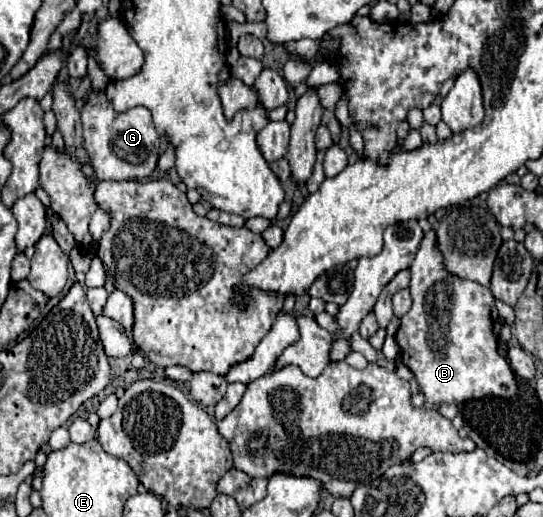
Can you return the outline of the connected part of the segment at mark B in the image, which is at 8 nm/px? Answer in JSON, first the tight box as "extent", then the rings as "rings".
{"extent":[396,229,516,407],"rings":[[[432,229],[424,233],[414,263],[410,265],[410,293],[414,303],[412,309],[400,319],[402,323],[396,333],[396,341],[400,345],[404,365],[416,375],[422,395],[426,397],[424,407],[436,407],[438,403],[462,403],[474,397],[512,397],[516,393],[514,371],[508,361],[498,355],[498,349],[494,349],[504,323],[494,305],[492,291],[474,281],[456,277],[446,269],[444,255],[438,249],[438,239]]]}

